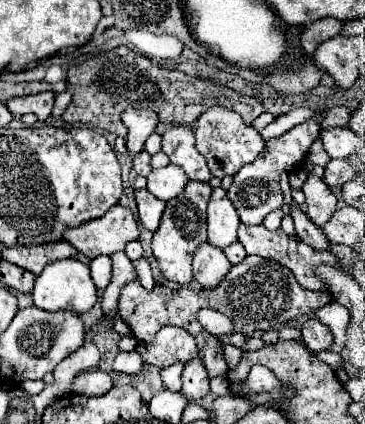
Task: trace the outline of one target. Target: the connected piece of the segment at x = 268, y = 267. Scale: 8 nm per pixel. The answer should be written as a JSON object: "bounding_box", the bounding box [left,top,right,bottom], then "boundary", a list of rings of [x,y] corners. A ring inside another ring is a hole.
{"bounding_box":[118,256,332,376],"boundary":[[[246,256],[240,264],[232,266],[230,272],[212,290],[206,290],[206,288],[192,290],[186,286],[174,290],[164,284],[156,284],[152,290],[146,290],[138,280],[132,280],[120,292],[118,312],[120,312],[120,318],[130,326],[132,336],[142,344],[154,342],[156,332],[166,324],[178,324],[186,328],[198,340],[198,348],[202,352],[208,374],[224,376],[228,368],[224,354],[220,354],[224,344],[220,336],[208,334],[200,326],[198,310],[202,308],[218,310],[232,320],[234,332],[240,332],[246,336],[262,336],[268,330],[282,328],[290,320],[298,320],[302,316],[314,314],[320,306],[328,302],[332,302],[332,296],[328,292],[312,292],[312,290],[302,288],[290,268],[278,262],[260,258],[260,256]]]}

